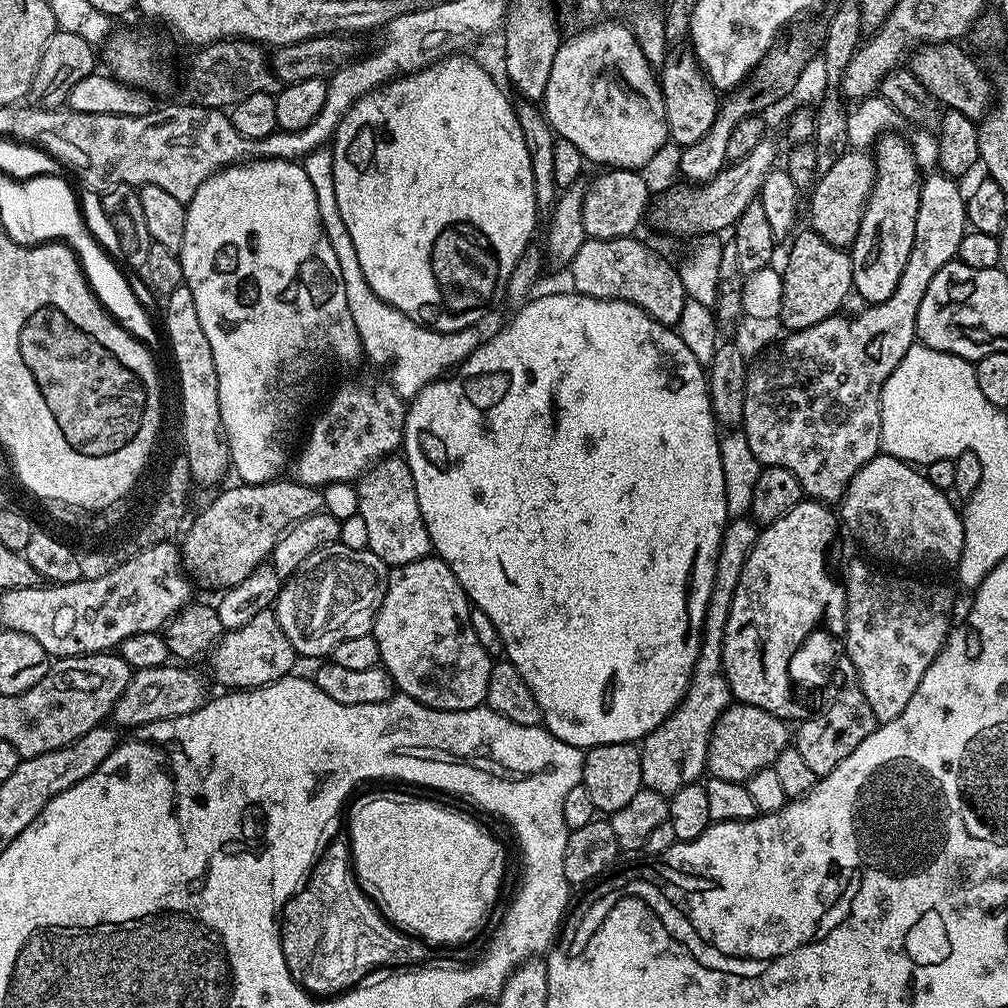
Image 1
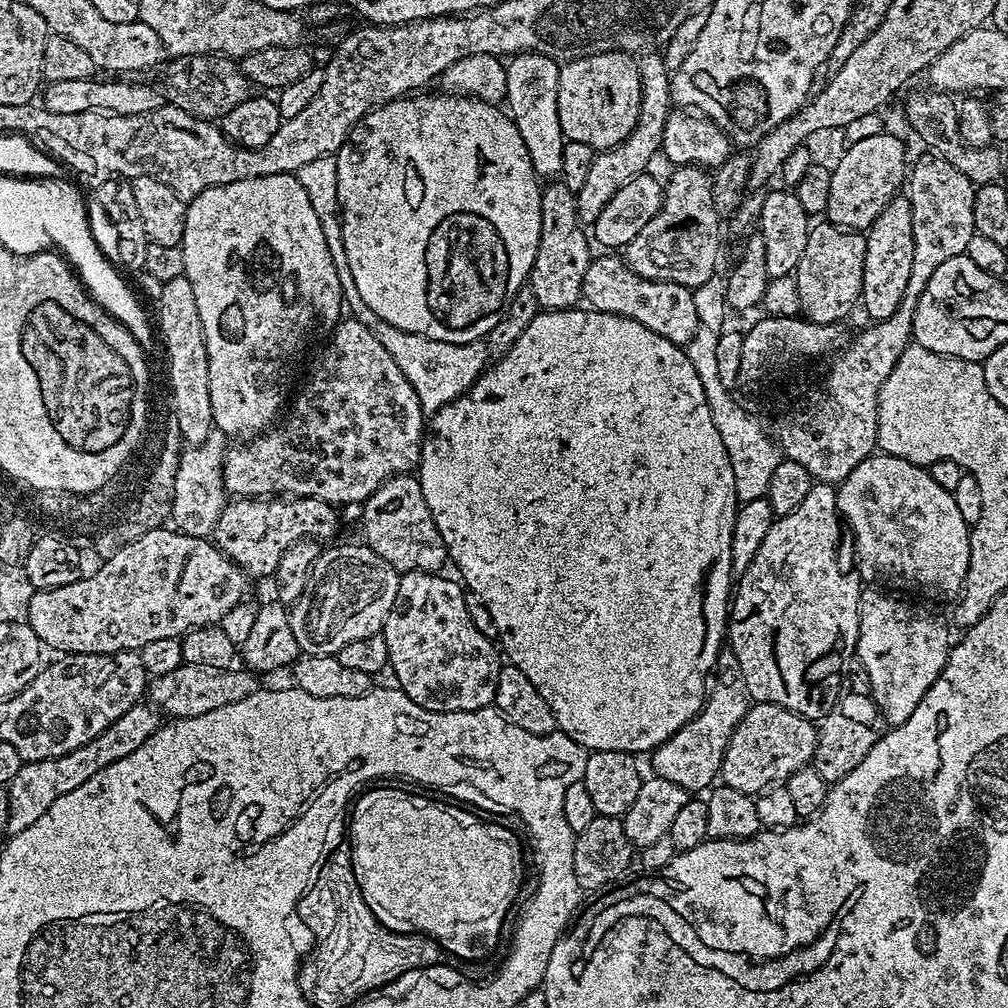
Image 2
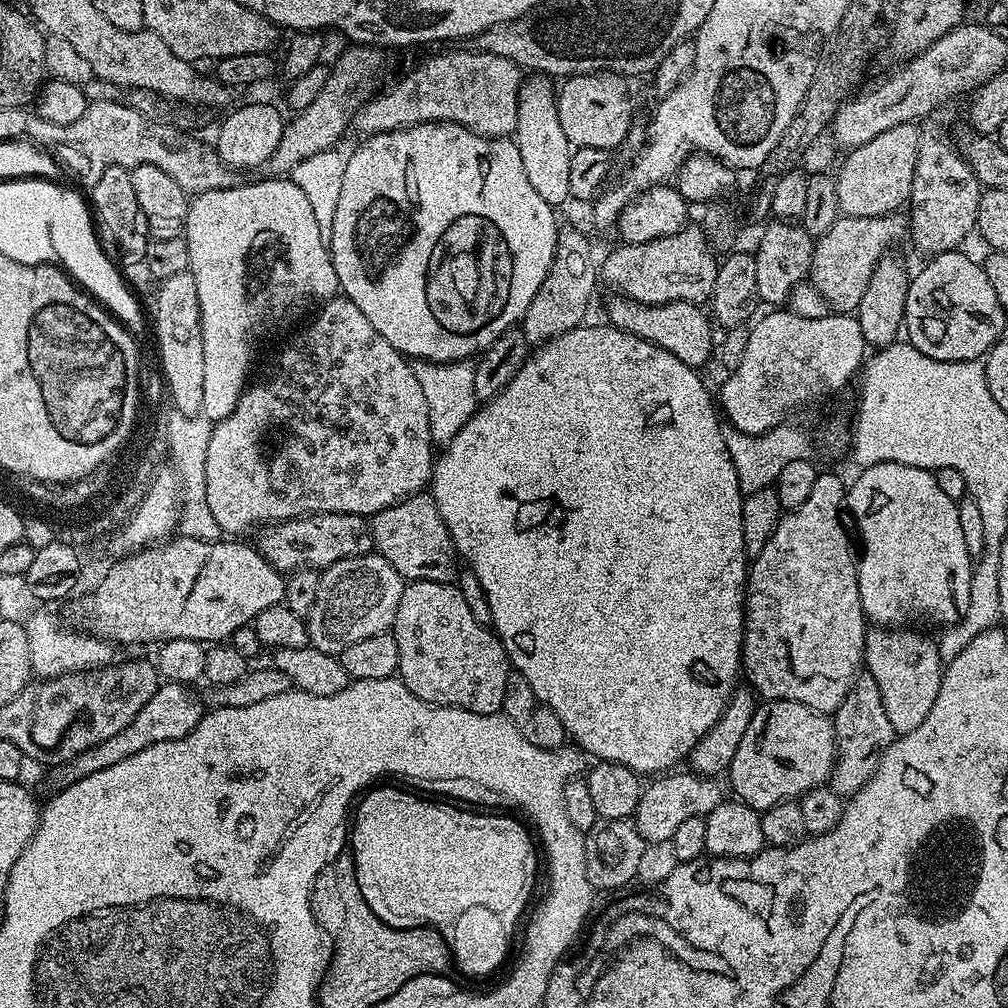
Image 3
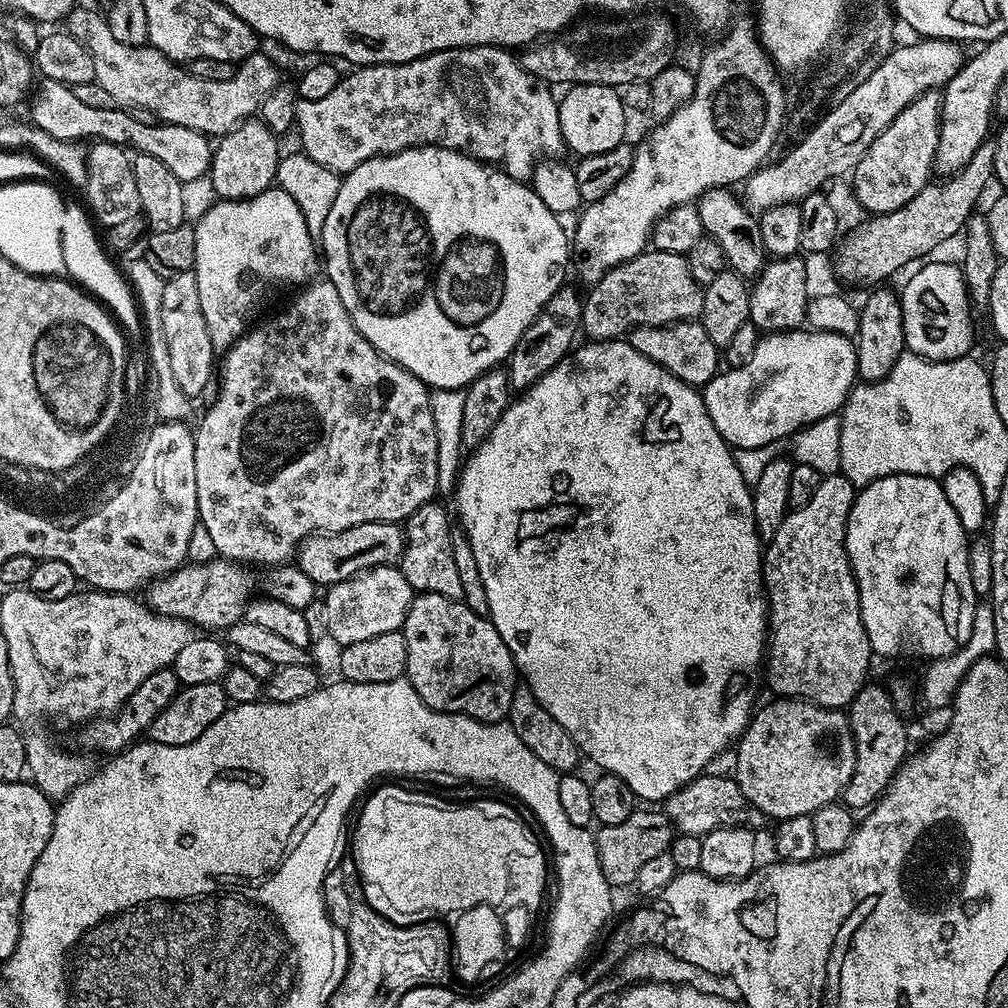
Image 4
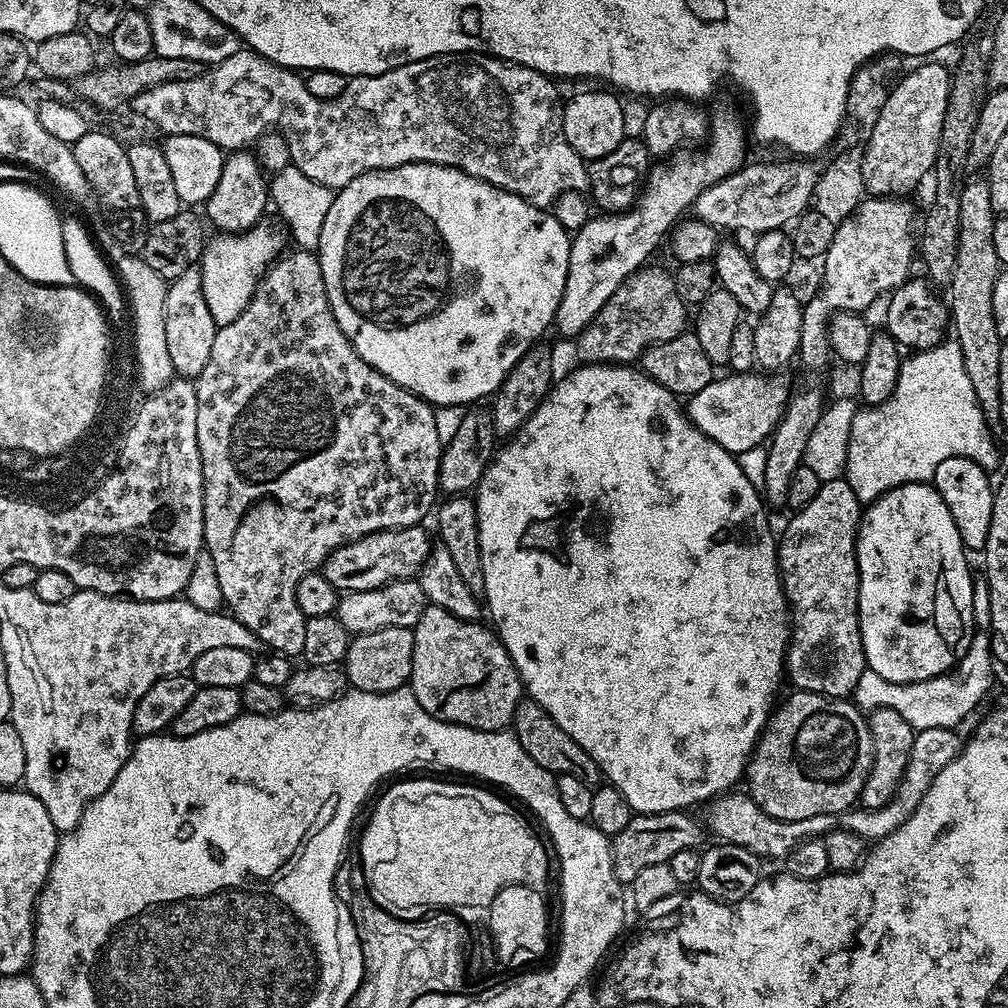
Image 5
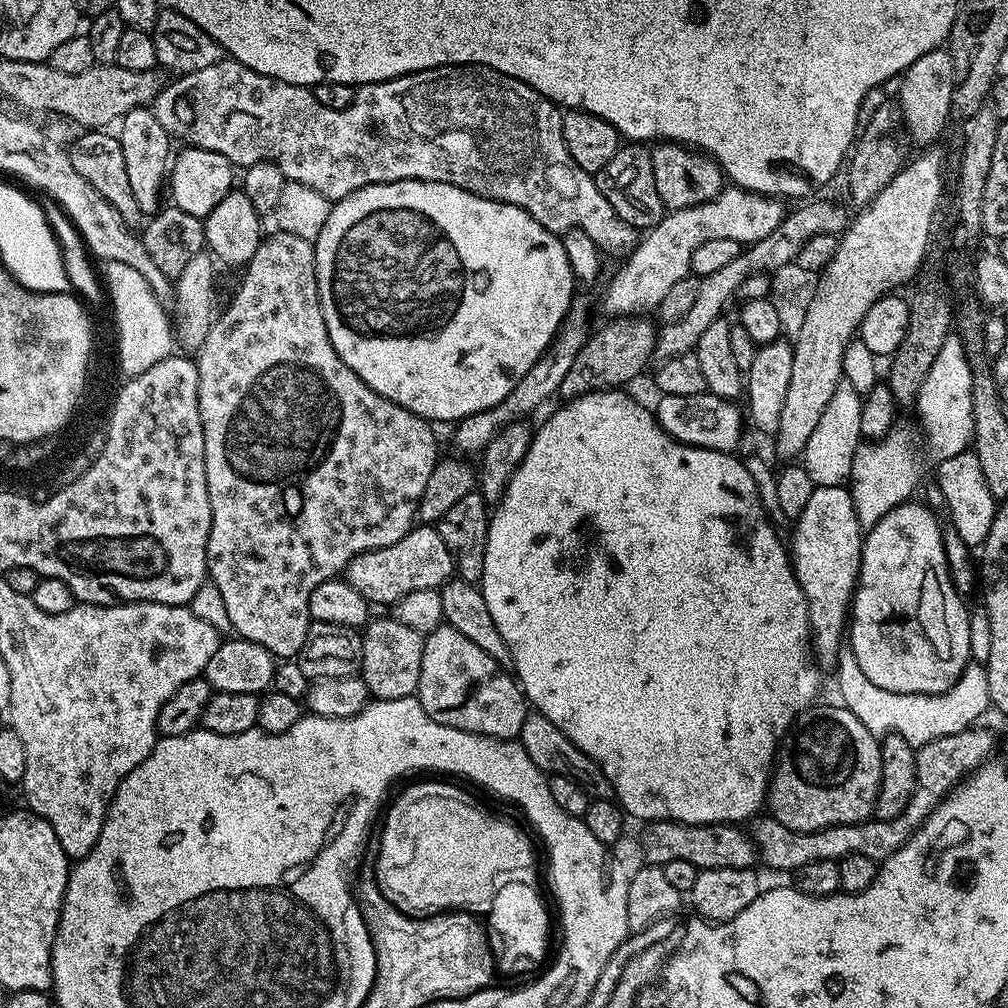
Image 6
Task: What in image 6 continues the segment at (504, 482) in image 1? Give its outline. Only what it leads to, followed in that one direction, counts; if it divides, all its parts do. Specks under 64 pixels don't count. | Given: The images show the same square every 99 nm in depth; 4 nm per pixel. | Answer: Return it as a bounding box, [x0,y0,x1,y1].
[478,390,821,825]

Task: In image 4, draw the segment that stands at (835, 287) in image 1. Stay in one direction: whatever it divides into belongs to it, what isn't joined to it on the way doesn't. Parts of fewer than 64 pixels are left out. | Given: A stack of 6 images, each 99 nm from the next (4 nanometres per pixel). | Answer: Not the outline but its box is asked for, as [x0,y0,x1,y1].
[834,143,995,285]

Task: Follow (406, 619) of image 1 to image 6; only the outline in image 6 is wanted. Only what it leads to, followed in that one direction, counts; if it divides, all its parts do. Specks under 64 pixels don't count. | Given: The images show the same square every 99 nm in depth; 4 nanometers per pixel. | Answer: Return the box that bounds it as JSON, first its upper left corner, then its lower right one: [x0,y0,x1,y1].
[416,622,530,740]

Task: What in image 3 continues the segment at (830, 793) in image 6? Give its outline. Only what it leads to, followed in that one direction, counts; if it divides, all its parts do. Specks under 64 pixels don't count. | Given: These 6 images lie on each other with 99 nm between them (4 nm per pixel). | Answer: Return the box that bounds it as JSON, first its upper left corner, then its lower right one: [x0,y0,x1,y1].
[726,700,836,810]

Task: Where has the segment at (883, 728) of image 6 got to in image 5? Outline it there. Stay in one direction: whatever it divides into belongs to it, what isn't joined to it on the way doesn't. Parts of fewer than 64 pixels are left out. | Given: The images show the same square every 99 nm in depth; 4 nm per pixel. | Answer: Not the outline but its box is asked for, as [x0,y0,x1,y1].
[854,631,996,730]

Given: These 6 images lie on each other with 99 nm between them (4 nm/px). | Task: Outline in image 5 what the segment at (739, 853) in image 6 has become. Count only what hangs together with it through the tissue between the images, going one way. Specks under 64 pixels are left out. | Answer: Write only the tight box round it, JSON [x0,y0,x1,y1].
[611,811,706,886]

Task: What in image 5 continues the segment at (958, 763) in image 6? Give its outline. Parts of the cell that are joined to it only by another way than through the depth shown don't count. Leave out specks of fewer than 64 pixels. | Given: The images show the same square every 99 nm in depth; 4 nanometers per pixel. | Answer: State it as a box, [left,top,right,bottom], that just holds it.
[706,728,962,861]

